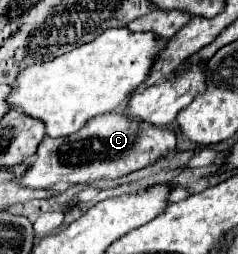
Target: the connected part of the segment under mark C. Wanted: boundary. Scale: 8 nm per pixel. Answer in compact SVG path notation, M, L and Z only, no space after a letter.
M108 113L92 119L84 129L68 137L52 139L46 135L32 159L32 165L18 181L32 189L48 189L60 181L92 183L98 179L118 179L156 163L176 151L176 145L178 129L144 125L144 121L132 121L132 117L124 117L122 113Z

